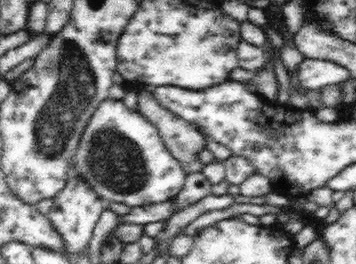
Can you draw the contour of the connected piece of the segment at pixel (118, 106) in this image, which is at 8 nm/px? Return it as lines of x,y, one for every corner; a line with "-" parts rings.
108,98
98,105
83,129
82,138
71,160
71,173
77,174
100,198
125,204
132,209
170,201
182,192
186,172
165,147
157,128
138,110
126,107
122,100

